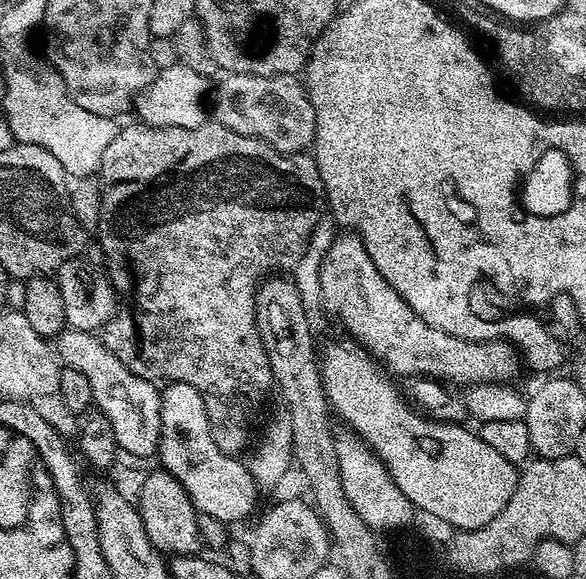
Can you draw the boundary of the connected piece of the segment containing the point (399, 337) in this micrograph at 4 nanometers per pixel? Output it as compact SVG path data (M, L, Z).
M338 234L331 242L331 250L327 250L323 266L319 270L319 290L324 311L337 312L338 318L349 331L346 333L362 348L366 348L369 355L383 366L384 371L394 377L434 376L435 379L453 386L508 384L516 381L516 376L523 369L520 352L504 338L464 340L423 322L423 318L419 318L419 314L415 314L415 310L411 310L411 306L407 306L407 302L403 302L399 293L385 281L383 274L379 274L375 262L371 262L363 242L356 234Z

